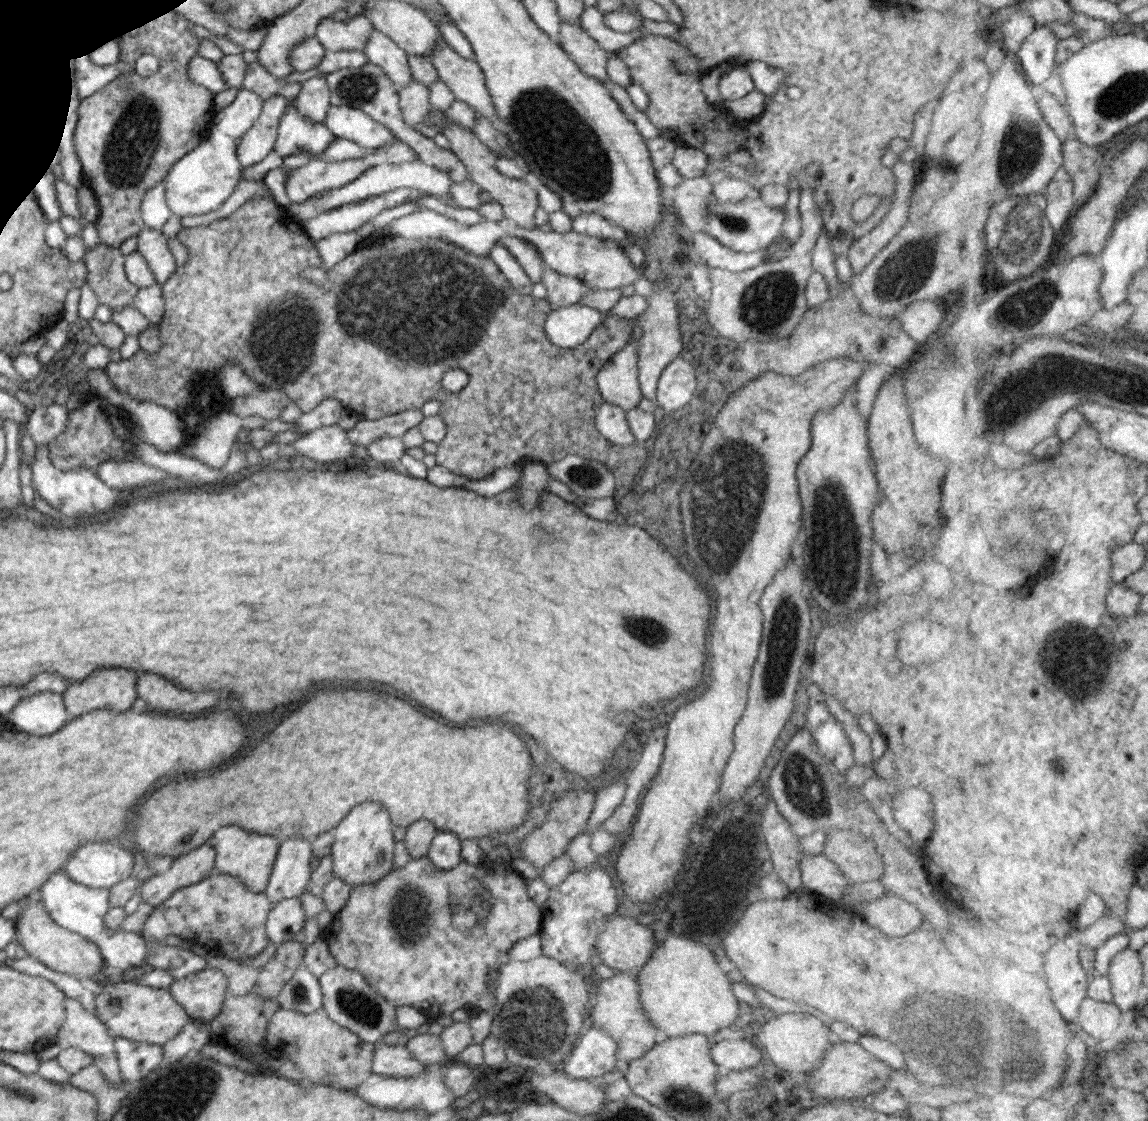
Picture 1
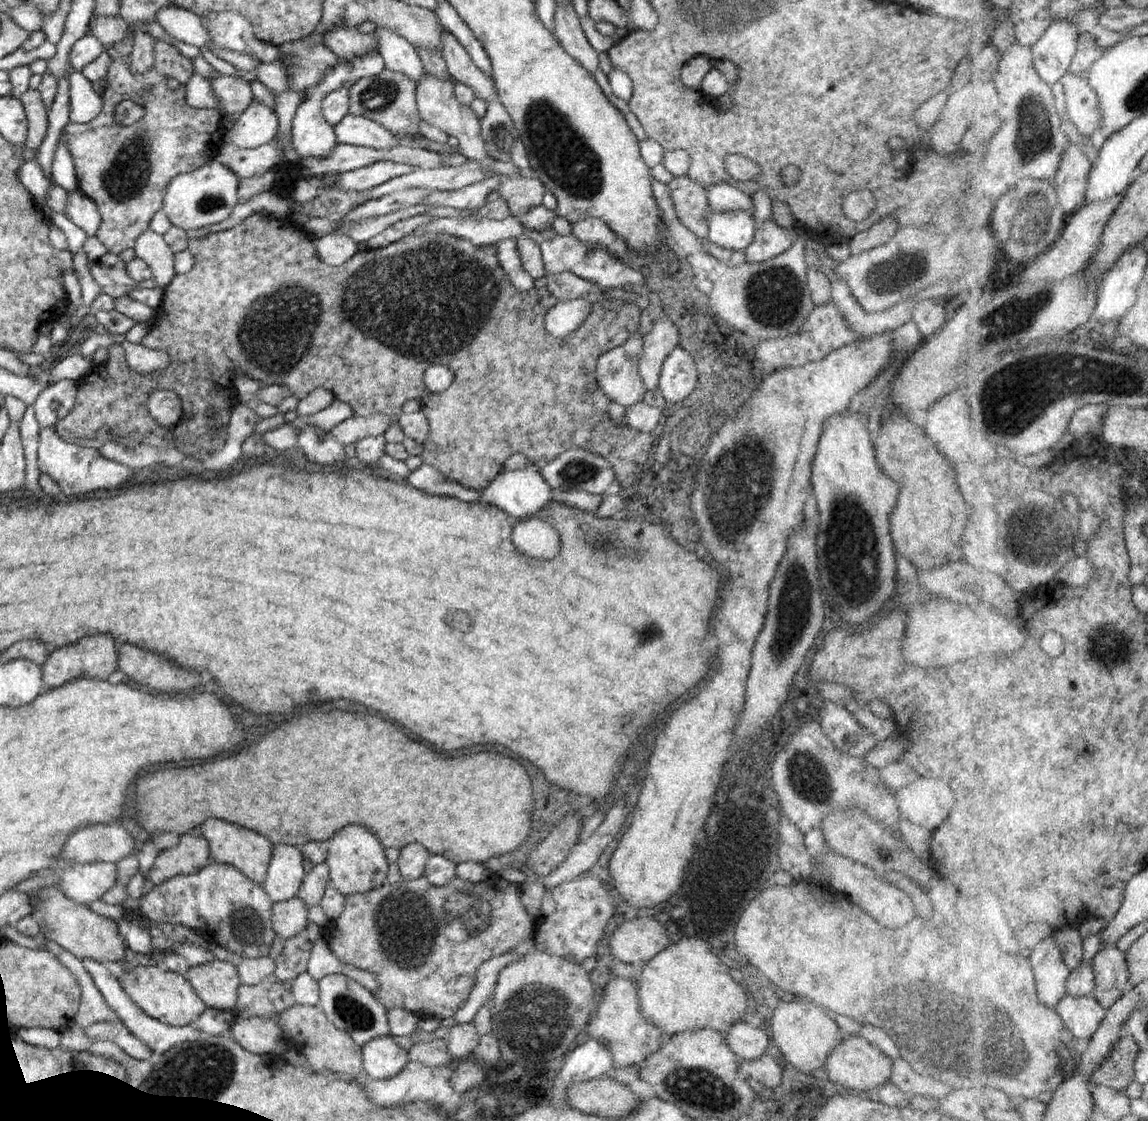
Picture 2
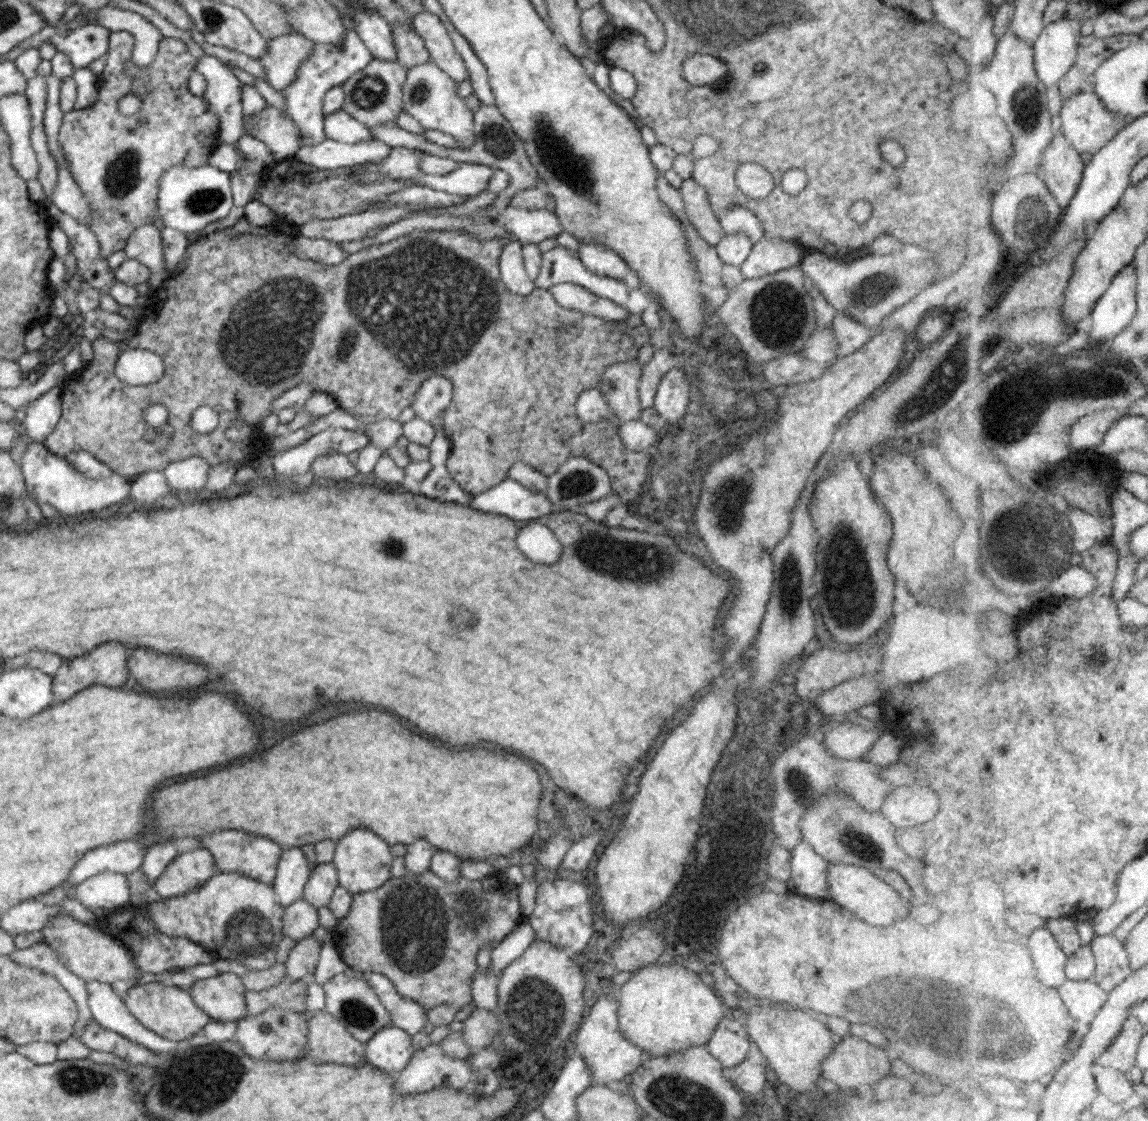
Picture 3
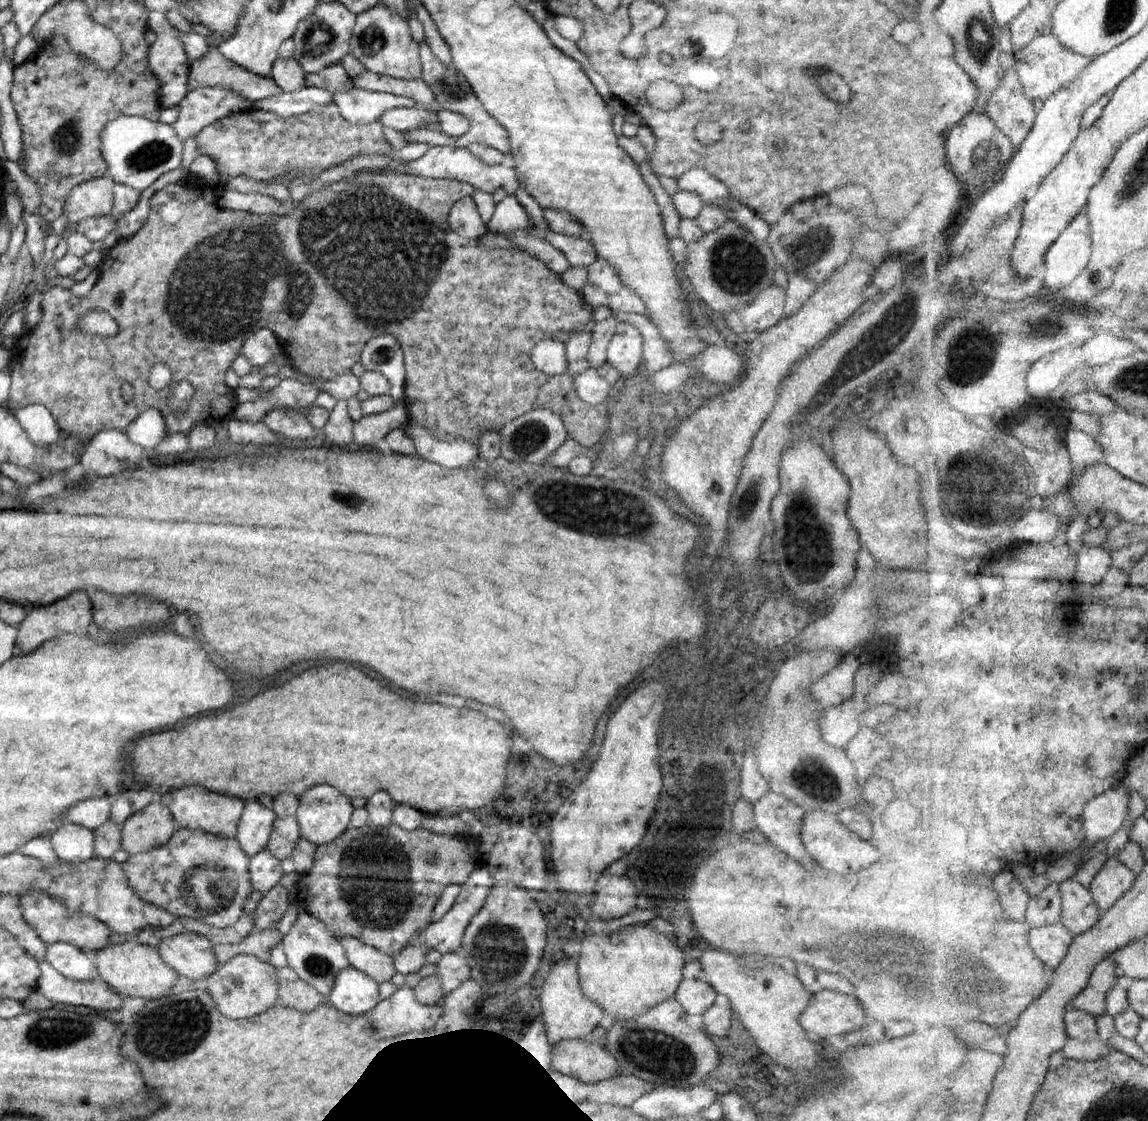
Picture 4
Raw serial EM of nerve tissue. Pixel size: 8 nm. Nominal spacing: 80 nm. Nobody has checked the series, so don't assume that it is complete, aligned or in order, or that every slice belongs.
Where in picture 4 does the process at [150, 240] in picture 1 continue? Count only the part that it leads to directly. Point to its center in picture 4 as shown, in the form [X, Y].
[95, 198]

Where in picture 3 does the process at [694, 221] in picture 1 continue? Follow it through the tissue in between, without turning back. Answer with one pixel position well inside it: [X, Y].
[695, 199]

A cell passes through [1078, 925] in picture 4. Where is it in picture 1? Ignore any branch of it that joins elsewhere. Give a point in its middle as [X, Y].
[1128, 974]

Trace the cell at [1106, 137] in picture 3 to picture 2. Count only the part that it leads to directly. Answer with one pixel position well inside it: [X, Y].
[1085, 109]

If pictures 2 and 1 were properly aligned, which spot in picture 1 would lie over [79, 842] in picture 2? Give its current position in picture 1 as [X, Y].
[83, 867]

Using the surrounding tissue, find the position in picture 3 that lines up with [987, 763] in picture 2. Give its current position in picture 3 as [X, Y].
[972, 766]

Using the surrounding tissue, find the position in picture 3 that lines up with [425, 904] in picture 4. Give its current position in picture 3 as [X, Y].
[462, 954]

